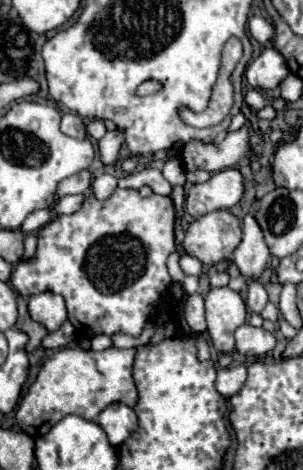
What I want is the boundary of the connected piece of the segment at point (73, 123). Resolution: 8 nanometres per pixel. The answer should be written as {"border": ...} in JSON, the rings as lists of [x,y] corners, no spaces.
{"border":[[[63,114],[61,118],[61,132],[67,134],[67,136],[73,136],[73,138],[85,138],[85,124],[83,120],[77,116],[77,114]]]}

